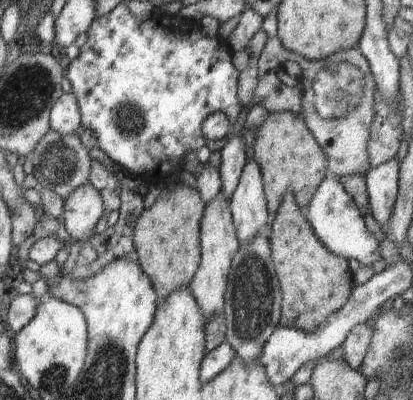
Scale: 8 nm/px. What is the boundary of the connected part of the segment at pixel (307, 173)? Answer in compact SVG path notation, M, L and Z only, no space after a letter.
M290 111L268 113L264 123L257 128L255 139L253 159L260 167L270 217L278 213L286 192L293 193L301 210L308 210L314 194L329 173L326 154L304 121Z

